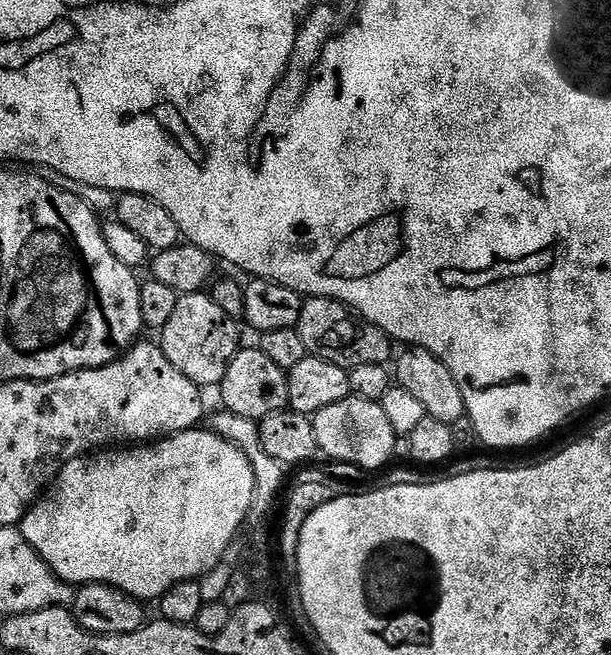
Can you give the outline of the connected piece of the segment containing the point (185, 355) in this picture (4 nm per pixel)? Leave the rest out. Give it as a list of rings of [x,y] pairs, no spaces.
[[[190,292],[181,295],[177,308],[170,322],[159,333],[158,347],[170,358],[174,370],[182,370],[190,382],[199,384],[201,389],[215,389],[224,380],[226,370],[232,359],[242,347],[237,321],[232,320],[212,300],[211,295],[204,292]]]

